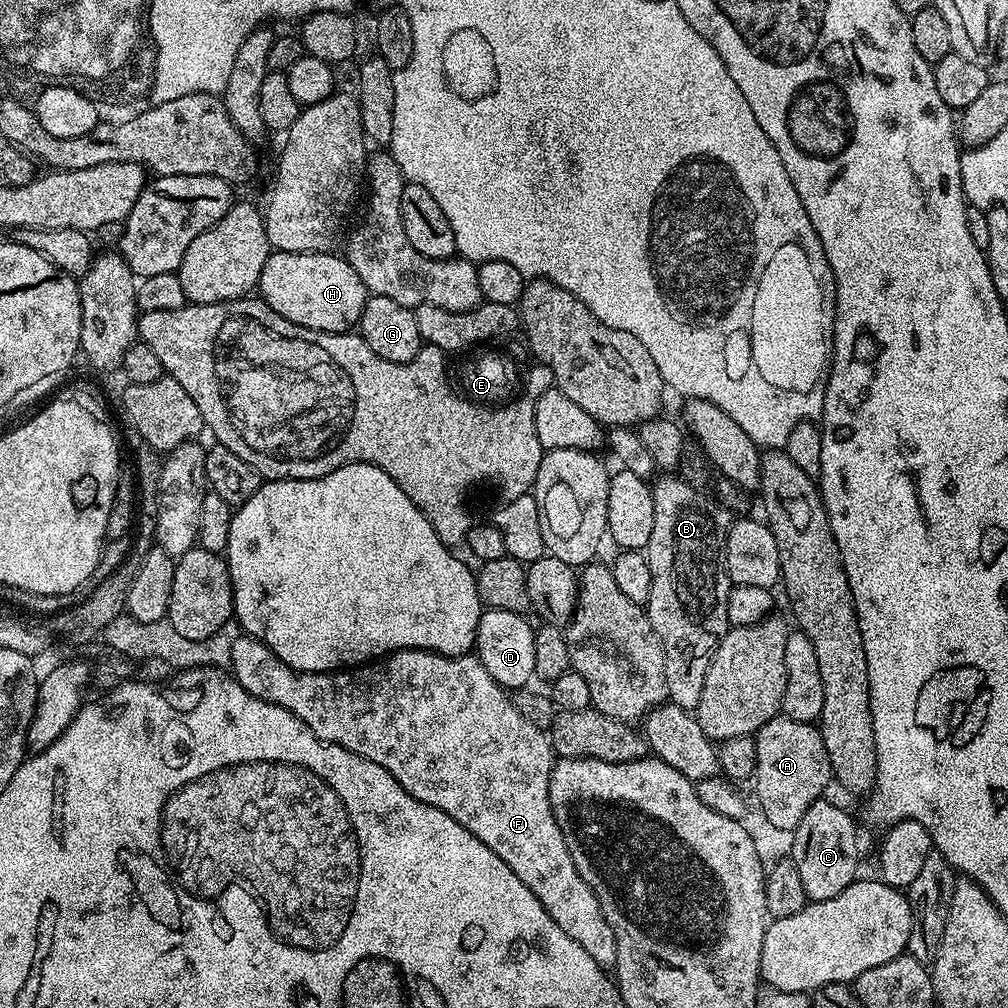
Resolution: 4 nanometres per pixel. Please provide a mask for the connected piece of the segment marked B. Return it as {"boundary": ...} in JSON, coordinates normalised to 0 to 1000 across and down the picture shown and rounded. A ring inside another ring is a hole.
{"boundary":[[[659,470],[655,477],[647,480],[647,493],[649,494],[649,527],[645,530],[645,538],[641,545],[641,551],[645,558],[645,593],[641,600],[643,616],[653,629],[655,640],[659,646],[659,664],[661,665],[661,685],[663,686],[663,694],[672,698],[674,702],[688,704],[696,692],[696,681],[700,681],[700,665],[706,656],[706,646],[710,644],[711,638],[717,633],[723,625],[722,610],[720,609],[720,597],[722,596],[722,585],[724,576],[722,574],[722,562],[718,554],[718,544],[722,541],[722,527],[726,521],[728,512],[723,505],[717,503],[709,491],[697,488],[694,484],[689,484],[683,476],[671,472],[675,470]]]}

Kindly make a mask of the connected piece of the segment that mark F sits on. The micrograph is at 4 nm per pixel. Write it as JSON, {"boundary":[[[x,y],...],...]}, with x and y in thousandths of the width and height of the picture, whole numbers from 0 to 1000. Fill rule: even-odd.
{"boundary":[[[241,629],[235,631],[235,635],[226,643],[226,655],[230,658],[228,660],[230,671],[240,681],[240,685],[252,688],[252,692],[260,692],[260,696],[278,698],[284,704],[288,704],[288,708],[300,712],[300,716],[304,716],[304,720],[308,720],[308,724],[312,724],[312,728],[315,732],[339,740],[359,752],[367,752],[367,756],[375,756],[375,760],[379,760],[379,764],[383,764],[411,792],[415,792],[435,804],[444,806],[446,812],[450,812],[450,815],[462,819],[462,823],[466,823],[466,827],[470,827],[470,831],[474,831],[474,835],[482,835],[482,839],[486,839],[486,843],[490,843],[490,847],[494,847],[494,851],[498,851],[498,855],[502,855],[502,859],[506,859],[506,863],[510,863],[510,867],[514,867],[514,871],[518,871],[518,875],[522,875],[526,887],[530,887],[530,891],[534,891],[534,895],[538,895],[542,907],[546,907],[546,911],[550,911],[550,915],[554,915],[554,919],[558,919],[558,923],[562,923],[562,927],[565,927],[565,931],[569,931],[569,935],[573,935],[573,938],[577,938],[581,942],[581,946],[585,946],[585,950],[589,950],[589,954],[593,954],[595,960],[610,961],[613,950],[613,935],[609,931],[609,923],[605,923],[605,915],[601,915],[589,883],[585,883],[585,879],[581,879],[581,871],[577,871],[577,867],[573,867],[573,863],[569,859],[569,851],[565,851],[565,843],[562,843],[562,831],[558,831],[558,823],[554,823],[554,815],[550,812],[550,804],[546,800],[544,785],[546,784],[550,747],[545,727],[515,707],[509,691],[494,677],[490,677],[490,673],[486,673],[486,669],[482,669],[482,661],[478,661],[478,657],[473,651],[470,649],[439,651],[434,647],[420,647],[414,643],[403,643],[400,647],[391,647],[387,651],[344,665],[297,667],[284,661],[284,657],[280,657],[276,653],[276,649],[272,649],[272,645],[268,645],[260,636]]]}

